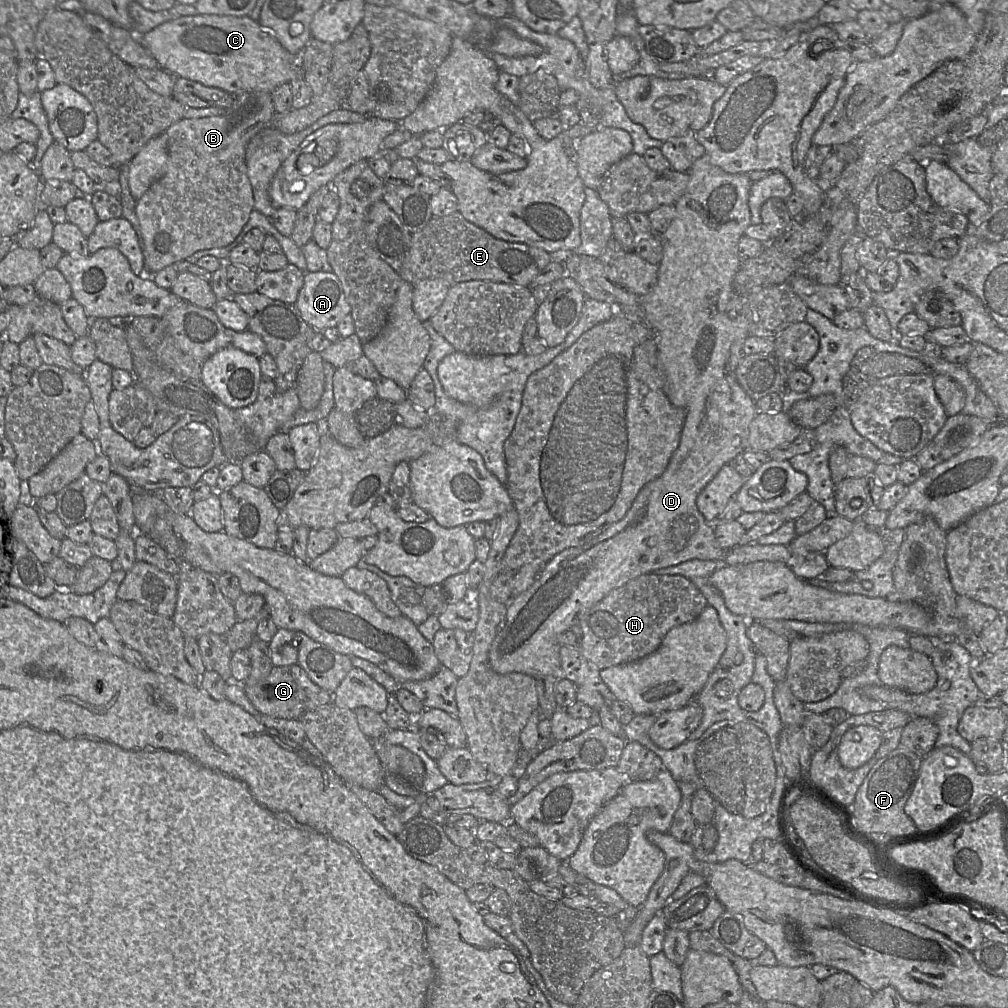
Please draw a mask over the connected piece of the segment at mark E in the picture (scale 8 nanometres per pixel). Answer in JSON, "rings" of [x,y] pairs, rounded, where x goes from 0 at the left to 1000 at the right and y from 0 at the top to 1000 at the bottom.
{"rings":[[[452,209],[443,214],[430,214],[420,226],[409,232],[396,274],[409,283],[420,277],[438,277],[446,283],[481,278],[525,285],[546,259],[547,253],[543,249],[520,241],[493,237]]]}

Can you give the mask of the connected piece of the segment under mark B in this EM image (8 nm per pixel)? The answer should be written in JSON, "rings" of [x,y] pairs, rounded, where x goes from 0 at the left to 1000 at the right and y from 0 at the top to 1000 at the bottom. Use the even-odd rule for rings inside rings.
{"rings":[[[264,91],[231,93],[231,103],[220,114],[182,117],[165,130],[167,157],[162,175],[135,199],[144,265],[153,272],[198,248],[219,246],[231,241],[252,208],[252,193],[245,174],[243,151],[249,137],[267,125],[273,112],[269,94]]]}

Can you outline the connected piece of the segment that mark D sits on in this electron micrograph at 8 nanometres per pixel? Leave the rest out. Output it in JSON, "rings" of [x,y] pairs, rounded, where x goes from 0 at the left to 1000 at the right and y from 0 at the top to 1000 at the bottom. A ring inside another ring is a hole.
{"rings":[[[701,154],[690,159],[681,171],[685,178],[679,192],[669,202],[671,214],[662,228],[654,232],[658,255],[653,263],[652,280],[645,290],[634,296],[640,319],[645,323],[653,346],[659,388],[668,403],[680,408],[674,441],[659,468],[635,486],[616,516],[577,542],[552,550],[538,562],[534,572],[523,585],[506,593],[502,610],[485,644],[486,661],[495,669],[517,667],[531,674],[543,670],[549,670],[554,675],[560,674],[554,631],[570,621],[606,585],[636,570],[688,555],[708,556],[714,561],[736,561],[753,557],[780,559],[785,552],[780,541],[745,539],[716,545],[709,535],[708,523],[700,517],[690,501],[693,489],[714,465],[743,445],[743,422],[753,409],[749,398],[734,384],[729,372],[739,352],[737,342],[743,330],[738,312],[739,294],[728,291],[727,277],[735,262],[732,240],[745,222],[742,199],[747,179],[742,174],[722,172],[707,165]],[[702,326],[708,331],[708,340],[700,359],[693,361],[690,356],[691,345]]]}

